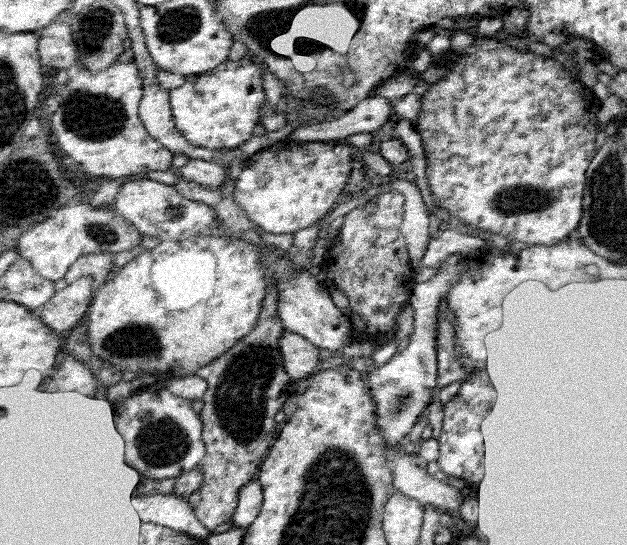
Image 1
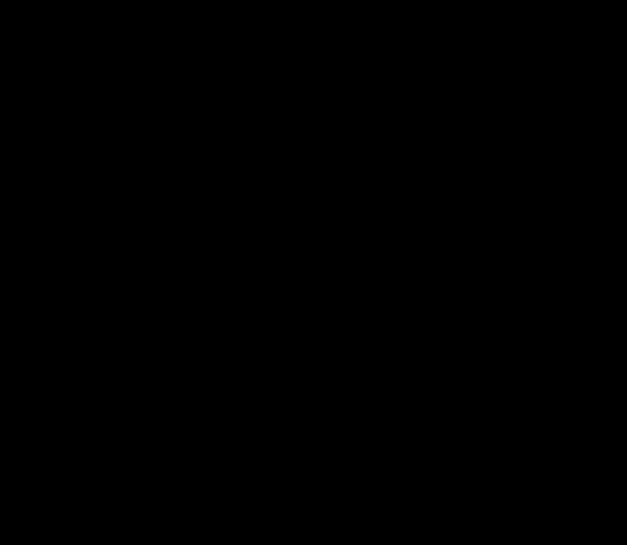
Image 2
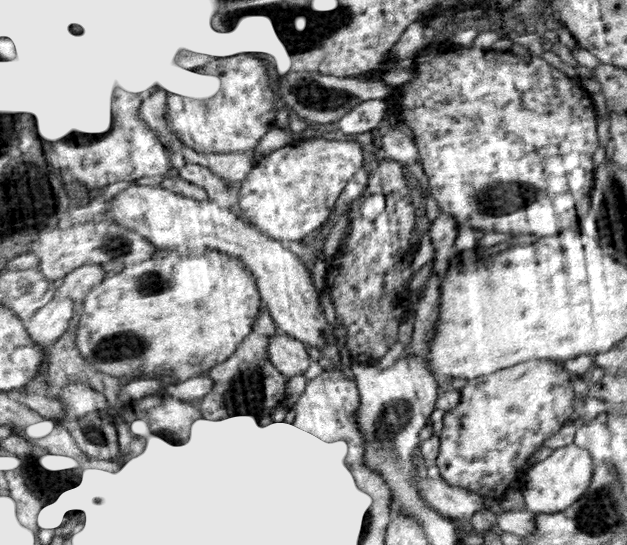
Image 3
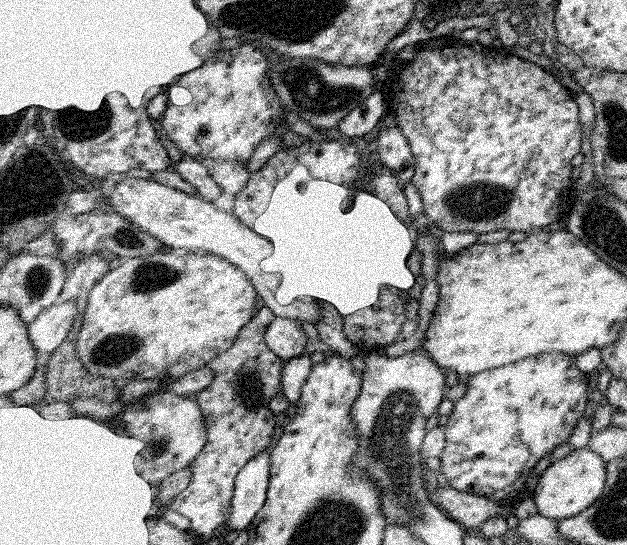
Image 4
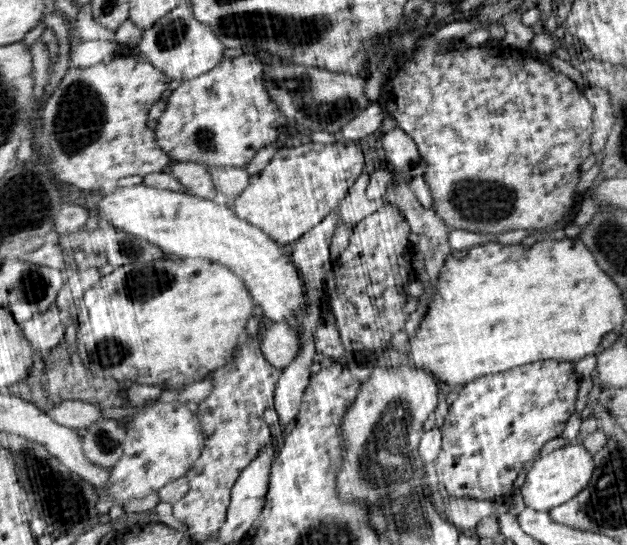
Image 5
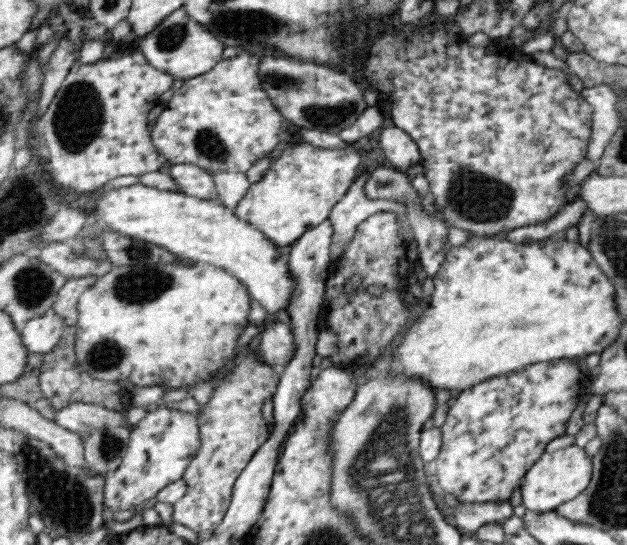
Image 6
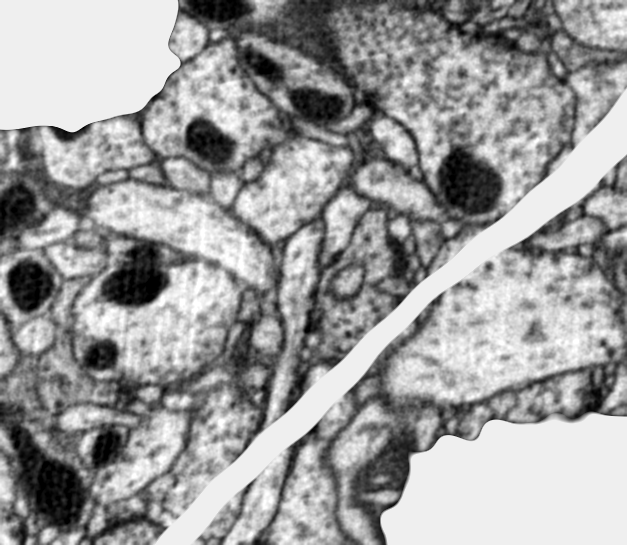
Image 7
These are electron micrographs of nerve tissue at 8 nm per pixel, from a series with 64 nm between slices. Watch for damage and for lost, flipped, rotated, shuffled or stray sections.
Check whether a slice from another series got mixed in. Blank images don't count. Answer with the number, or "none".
none

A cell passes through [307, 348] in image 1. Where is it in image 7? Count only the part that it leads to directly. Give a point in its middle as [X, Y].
[267, 337]

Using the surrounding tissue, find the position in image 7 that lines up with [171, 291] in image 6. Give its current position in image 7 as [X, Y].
[168, 288]

